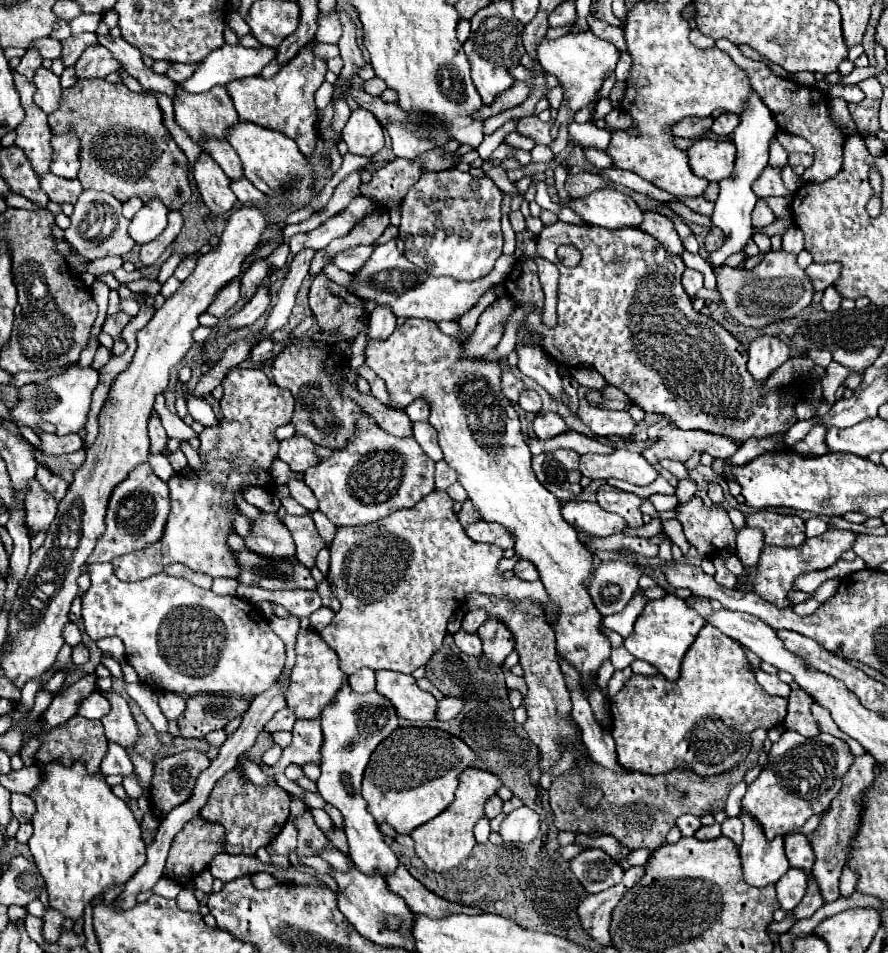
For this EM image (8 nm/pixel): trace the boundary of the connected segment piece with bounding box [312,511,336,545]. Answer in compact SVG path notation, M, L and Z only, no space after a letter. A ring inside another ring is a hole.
M314 511L314 513L312 513L312 519L314 519L316 527L318 527L320 537L322 537L328 545L332 545L334 537L336 537L336 525L334 525L330 519L326 519L320 511Z

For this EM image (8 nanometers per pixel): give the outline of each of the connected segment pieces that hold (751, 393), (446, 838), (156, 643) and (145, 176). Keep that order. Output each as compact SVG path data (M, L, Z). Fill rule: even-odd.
M556 221L554 225L546 225L538 235L536 255L552 261L560 269L558 325L548 329L540 321L544 291L538 281L536 261L518 259L514 271L504 281L504 287L514 305L534 305L534 311L528 313L524 323L518 327L518 341L528 341L528 345L534 345L532 337L540 337L538 347L542 347L560 365L594 367L610 385L622 389L646 413L662 413L670 417L680 429L704 429L732 437L736 441L746 441L750 437L784 433L798 421L794 415L794 405L780 401L780 391L760 395L762 383L754 381L746 371L748 353L712 317L706 317L692 309L692 301L680 281L686 269L682 257L664 253L660 241L654 241L654 237L648 237L648 233L632 227L600 229L598 225L572 225ZM560 245L578 247L582 251L580 265L564 267L556 255L556 249Z
M466 769L460 775L460 785L456 789L456 799L454 803L440 813L434 821L428 821L428 825L422 825L420 829L414 829L410 837L414 839L414 849L416 855L424 861L424 865L436 873L446 873L448 869L460 865L464 859L468 859L472 847L476 845L472 829L476 821L484 815L484 803L490 795L494 795L500 789L500 777L482 771L482 769Z
M92 563L90 579L92 587L82 597L82 619L86 633L94 641L112 635L120 637L126 647L128 663L148 687L178 695L210 693L252 701L280 679L286 661L286 645L270 629L268 619L260 613L260 609L254 609L248 605L248 601L236 595L214 595L212 591L200 589L186 579L176 579L166 573L158 573L136 583L122 583L114 575L110 563Z
M80 79L72 89L64 89L64 99L58 111L48 117L52 133L66 133L74 129L80 137L80 171L78 179L84 189L106 191L118 201L128 201L130 197L140 197L142 203L148 203L152 197L162 199L162 203L174 211L180 209L190 197L190 185L186 175L186 155L172 139L170 131L164 125L162 109L152 93L132 93L126 85L106 83L104 79Z

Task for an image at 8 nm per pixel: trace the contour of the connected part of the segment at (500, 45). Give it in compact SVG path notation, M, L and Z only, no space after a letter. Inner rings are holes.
M492 1L484 9L480 9L476 17L470 19L470 25L472 33L464 43L464 53L468 55L468 61L472 65L472 81L476 83L484 105L492 105L492 101L496 101L500 93L516 83L516 79L510 75L510 67L520 65L522 55L526 55L524 43L520 41L524 25L516 21L510 1Z

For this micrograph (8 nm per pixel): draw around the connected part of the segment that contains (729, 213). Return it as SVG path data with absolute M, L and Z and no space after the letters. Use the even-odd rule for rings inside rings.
M752 91L748 95L748 101L744 101L744 113L738 115L740 117L740 125L736 127L736 131L732 133L732 141L736 145L736 167L734 173L730 175L730 179L720 181L720 195L716 199L716 207L714 207L714 215L712 215L712 223L716 227L720 227L726 235L726 243L708 255L708 263L714 267L720 267L726 257L730 257L732 253L738 253L744 249L744 245L748 243L748 239L752 237L752 223L750 223L750 213L758 201L756 193L752 191L752 183L760 177L760 173L768 167L768 159L770 159L770 143L778 133L778 125L770 113L770 109L762 103L760 95L756 91Z

